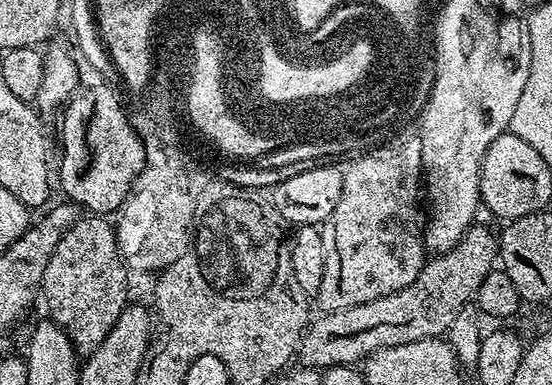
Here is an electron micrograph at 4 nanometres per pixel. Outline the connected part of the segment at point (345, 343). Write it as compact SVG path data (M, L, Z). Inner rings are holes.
M469 226L451 250L434 254L431 262L430 259L423 261L420 276L416 276L408 288L352 308L331 310L323 313L323 318L315 317L298 345L297 361L306 368L354 366L380 348L443 337L457 314L477 295L484 276L495 269L500 258L498 240L499 235L486 226Z

